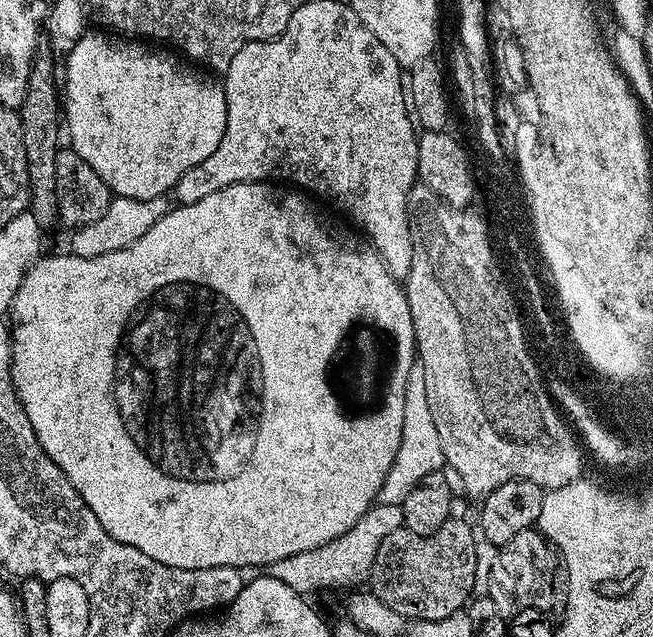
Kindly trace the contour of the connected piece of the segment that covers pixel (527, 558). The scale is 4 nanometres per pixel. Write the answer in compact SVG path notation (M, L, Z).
M530 527L522 530L522 534L514 534L514 538L510 538L510 542L503 544L497 552L500 553L493 558L492 569L488 572L486 594L494 598L501 614L505 618L511 618L522 614L522 610L546 610L550 606L551 570L554 561L554 552L549 541L535 527Z

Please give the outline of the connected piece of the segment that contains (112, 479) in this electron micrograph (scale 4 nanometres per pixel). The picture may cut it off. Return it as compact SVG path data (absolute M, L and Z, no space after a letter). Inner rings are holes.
M253 182L250 184L235 184L222 190L214 190L202 202L182 204L173 207L165 216L158 218L138 242L126 246L122 250L114 250L114 254L98 254L98 258L82 258L65 254L65 256L41 255L28 267L28 272L22 278L18 290L12 299L10 309L12 334L12 381L20 404L24 407L26 418L30 418L30 426L34 426L34 434L42 446L42 450L70 478L74 490L94 510L94 518L102 522L106 534L110 534L118 542L134 546L142 550L142 554L154 558L154 562L162 562L171 568L213 568L214 566L230 566L242 568L260 566L278 562L279 559L289 558L292 554L314 550L323 543L330 542L348 530L364 514L368 508L377 503L382 482L386 482L386 474L390 474L390 466L394 466L394 458L398 454L398 446L402 442L402 406L406 394L406 378L416 360L416 339L414 326L410 318L410 306L404 293L401 281L390 274L390 270L382 262L375 248L367 239L355 236L351 227L343 228L335 224L318 205L311 195L288 186L277 186L272 182Z

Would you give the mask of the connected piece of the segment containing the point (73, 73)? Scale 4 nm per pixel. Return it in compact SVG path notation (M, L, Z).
M108 30L100 31L104 32L86 31L81 39L69 47L66 52L68 65L64 68L64 82L62 78L62 112L66 117L66 136L72 139L69 140L70 146L78 154L78 158L82 158L82 162L86 162L90 166L90 170L94 170L94 174L98 174L98 178L102 178L102 182L106 182L113 197L149 200L159 196L168 196L175 189L178 178L182 178L182 174L186 174L186 170L198 166L198 162L206 162L206 158L210 158L210 154L214 154L214 150L218 150L218 142L222 142L222 134L226 130L226 94L223 83L219 79L205 74L199 67L185 62L179 55L173 54L171 51L168 51L169 53L159 52L156 49L159 47L149 46L139 39L125 38L123 35L113 34Z

